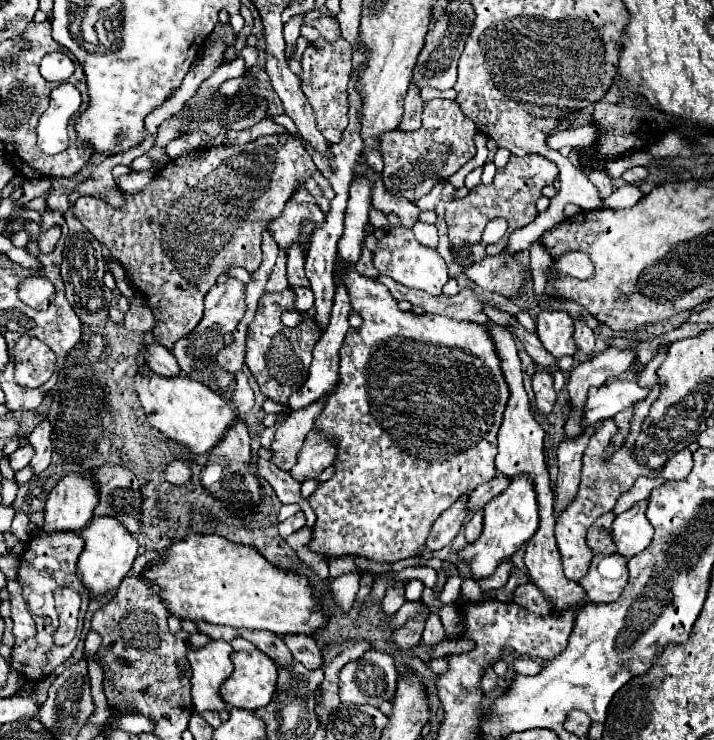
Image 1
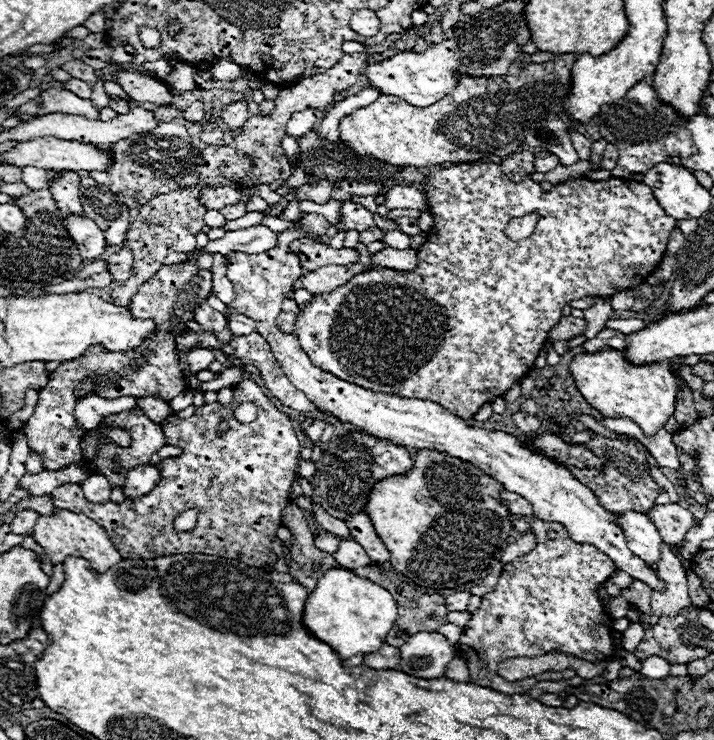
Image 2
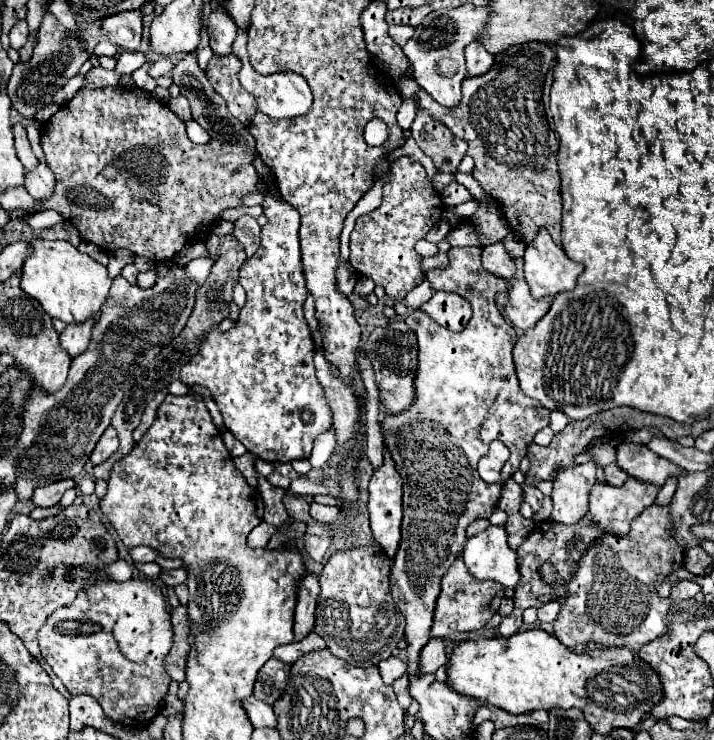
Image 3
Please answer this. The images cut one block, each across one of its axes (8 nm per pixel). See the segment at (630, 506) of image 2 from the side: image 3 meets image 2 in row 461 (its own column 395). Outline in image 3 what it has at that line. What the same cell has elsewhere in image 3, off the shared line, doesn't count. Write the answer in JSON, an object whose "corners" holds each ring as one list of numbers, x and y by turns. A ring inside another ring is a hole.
{"corners":[[356,546,356,548,344,548,338,550,336,554,330,556,326,562,322,574,320,574,320,598,316,606,316,626,314,632,324,638,328,650,346,660,352,666,372,666,378,664,380,660,386,660,388,656,394,654,398,642,404,636,404,616,398,612,396,602,392,600,390,594,390,558,384,554,382,548,378,546]]}

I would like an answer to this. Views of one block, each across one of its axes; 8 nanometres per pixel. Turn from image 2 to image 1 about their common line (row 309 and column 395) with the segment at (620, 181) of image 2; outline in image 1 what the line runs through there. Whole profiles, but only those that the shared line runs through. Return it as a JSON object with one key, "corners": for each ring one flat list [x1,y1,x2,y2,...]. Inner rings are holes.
{"corners":[[350,268,350,272,346,272,344,282,348,286,352,310,364,318,364,324,356,330,348,330,348,336,340,348,338,386,332,392,332,396,328,398,326,408,322,410,322,414,318,416,318,420,314,424,314,430,318,430,324,436,334,436,338,440,338,456,334,460,334,466,336,466,334,476,330,480,322,482,316,488,316,492,310,496,310,506,316,512,316,524,314,524,312,540,308,542,308,550,316,552,322,558,360,556,360,558,368,558,368,560,380,562,380,564,394,564,398,560,418,556,418,552,426,546,426,538,430,534,432,524,446,508,452,506,454,500,458,500,458,496,468,492,468,488,476,488,476,484,484,484,484,482,492,480,492,476,496,474,496,468,494,468,496,434,498,434,498,428,502,424,502,412,506,408,510,392,508,392,508,386,504,382,504,376,500,370,500,360,494,352,494,344,492,344,484,326,456,322,448,316,436,316,436,314,414,316,412,312,402,312,398,308,398,302,392,298,390,290,384,284,360,276,354,268],[460,430,464,430,464,434,466,432,468,434,466,434,466,440,456,442,456,434]]}

